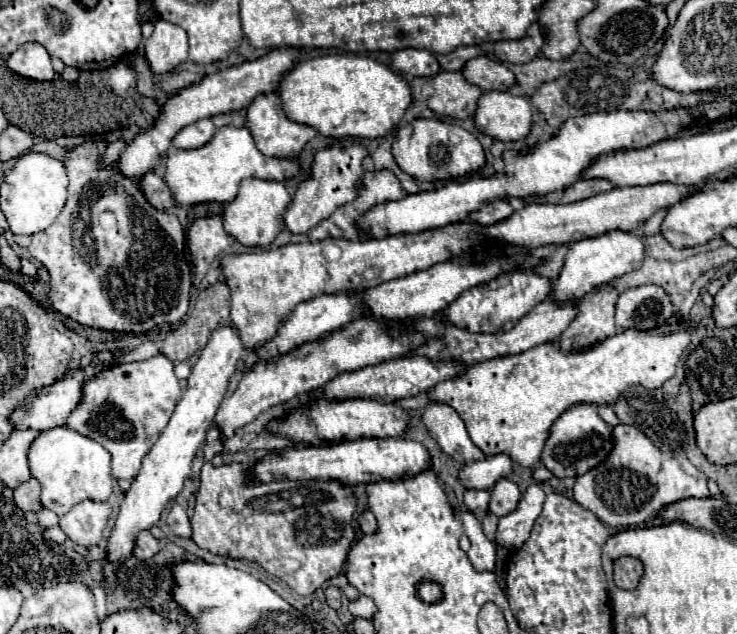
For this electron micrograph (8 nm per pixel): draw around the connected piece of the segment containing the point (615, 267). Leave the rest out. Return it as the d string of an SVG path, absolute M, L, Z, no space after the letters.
M613 231L595 239L583 239L577 241L573 247L569 247L565 255L565 263L557 279L551 283L551 297L555 303L567 303L573 299L581 299L585 293L593 291L595 287L601 287L605 283L611 283L613 279L639 269L641 261L645 257L645 247L639 235L635 233L623 233L623 231Z

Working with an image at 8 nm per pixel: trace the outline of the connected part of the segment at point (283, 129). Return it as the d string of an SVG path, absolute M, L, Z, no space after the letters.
M263 93L263 95L255 97L255 101L247 109L247 129L251 131L251 135L255 139L255 145L263 155L267 155L267 157L283 157L283 159L297 157L301 153L301 149L305 147L305 143L311 137L315 137L315 133L317 133L313 127L289 121L283 115L281 107L279 107L277 93Z

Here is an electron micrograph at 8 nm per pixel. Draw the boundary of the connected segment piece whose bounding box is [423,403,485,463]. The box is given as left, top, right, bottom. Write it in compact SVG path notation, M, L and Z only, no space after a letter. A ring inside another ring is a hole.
M429 403L423 413L423 423L441 449L457 461L471 463L485 459L485 453L469 439L461 417L449 405Z

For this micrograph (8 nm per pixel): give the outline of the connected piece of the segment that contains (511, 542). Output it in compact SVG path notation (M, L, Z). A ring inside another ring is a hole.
M527 487L517 509L511 515L499 519L497 543L507 549L521 549L529 539L535 519L541 513L543 501L545 501L545 493L541 487Z

